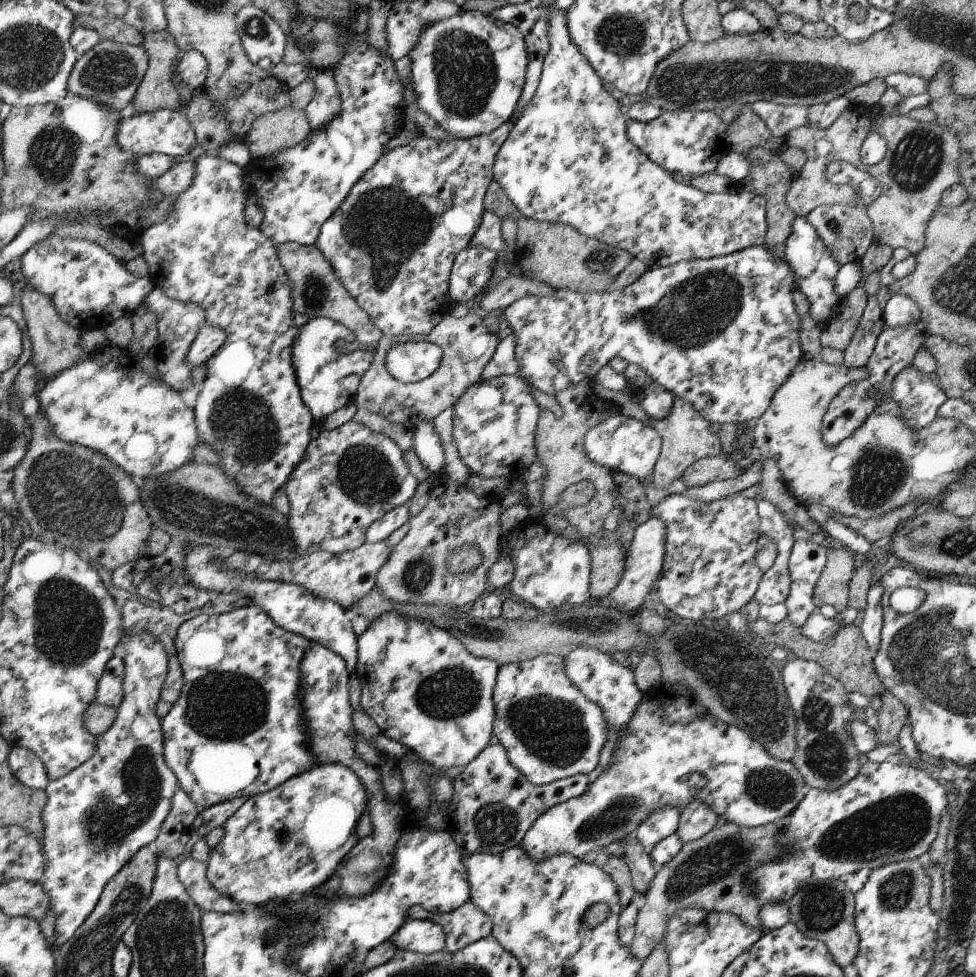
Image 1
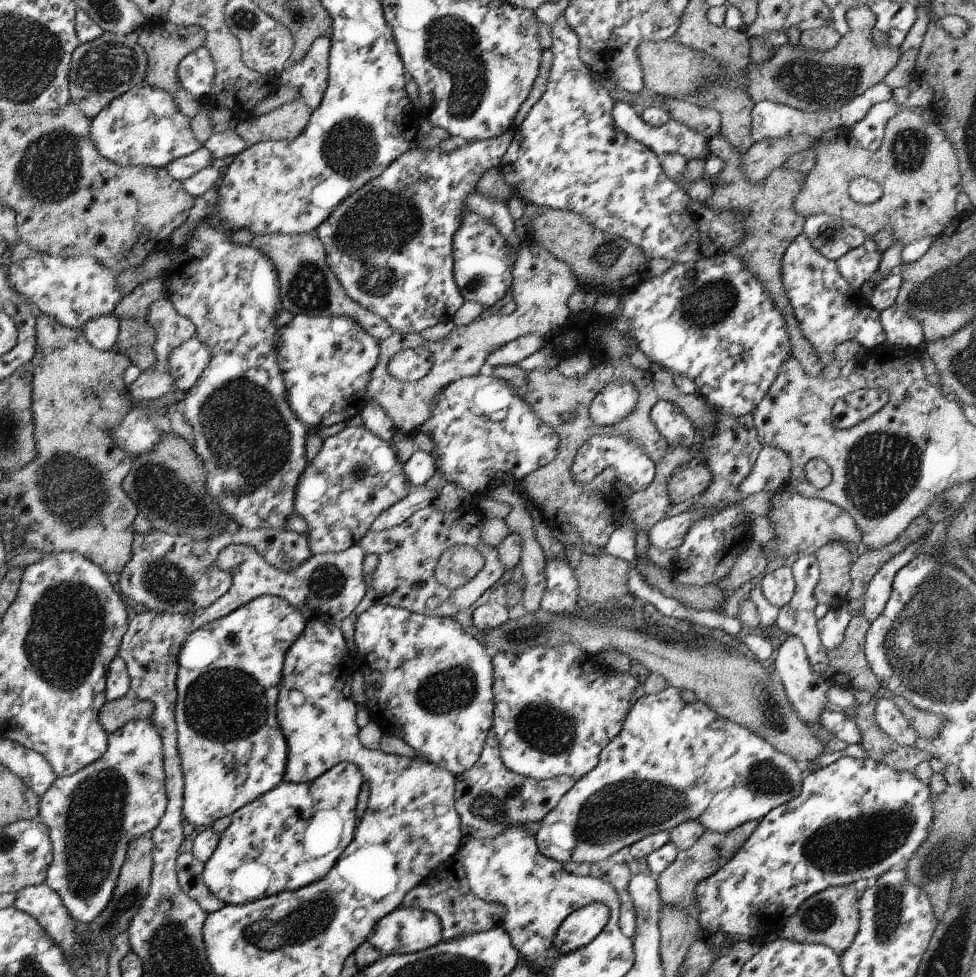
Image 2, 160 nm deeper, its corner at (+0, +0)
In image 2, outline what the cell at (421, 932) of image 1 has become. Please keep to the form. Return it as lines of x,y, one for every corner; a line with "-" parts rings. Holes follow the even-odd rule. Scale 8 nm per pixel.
398,907
393,912
382,917
377,922
373,932
367,941
386,956
404,953
417,953
436,946
444,937
444,927
441,925
441,918
432,911
418,907

